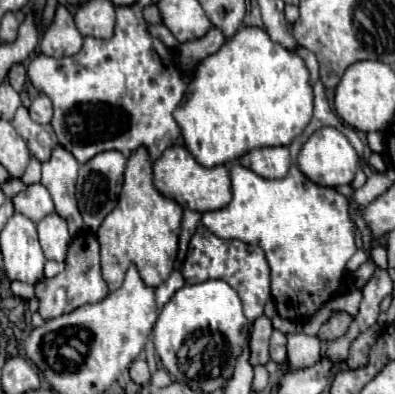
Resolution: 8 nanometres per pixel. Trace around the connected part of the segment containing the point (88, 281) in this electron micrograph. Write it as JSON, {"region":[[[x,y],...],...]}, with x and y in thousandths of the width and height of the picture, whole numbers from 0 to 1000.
{"region":[[[208,584],[177,614],[172,650],[167,650],[167,680],[137,706],[116,706],[91,726],[91,756],[101,761],[96,792],[111,812],[147,807],[213,772],[253,766],[258,756],[268,756],[268,746],[273,746],[273,721],[258,706],[258,685],[253,685],[253,619],[243,609],[243,594],[228,584]]]}

